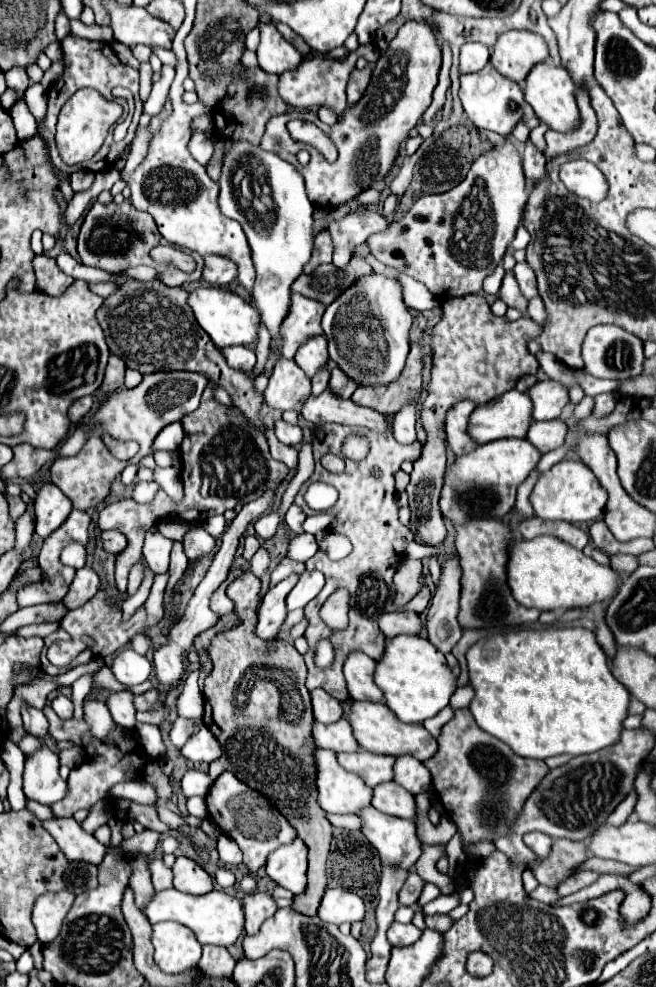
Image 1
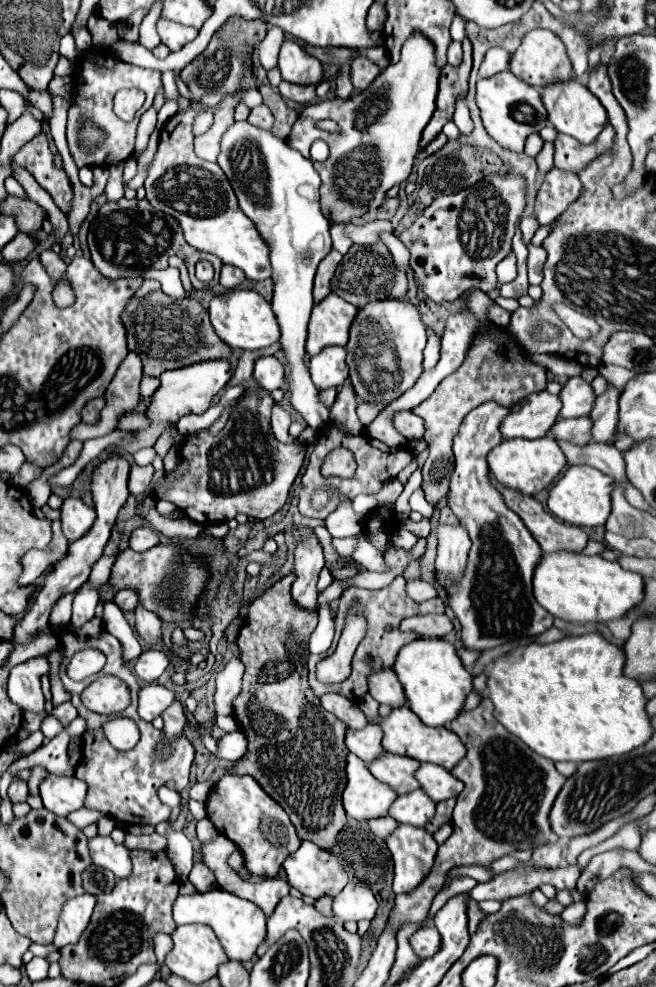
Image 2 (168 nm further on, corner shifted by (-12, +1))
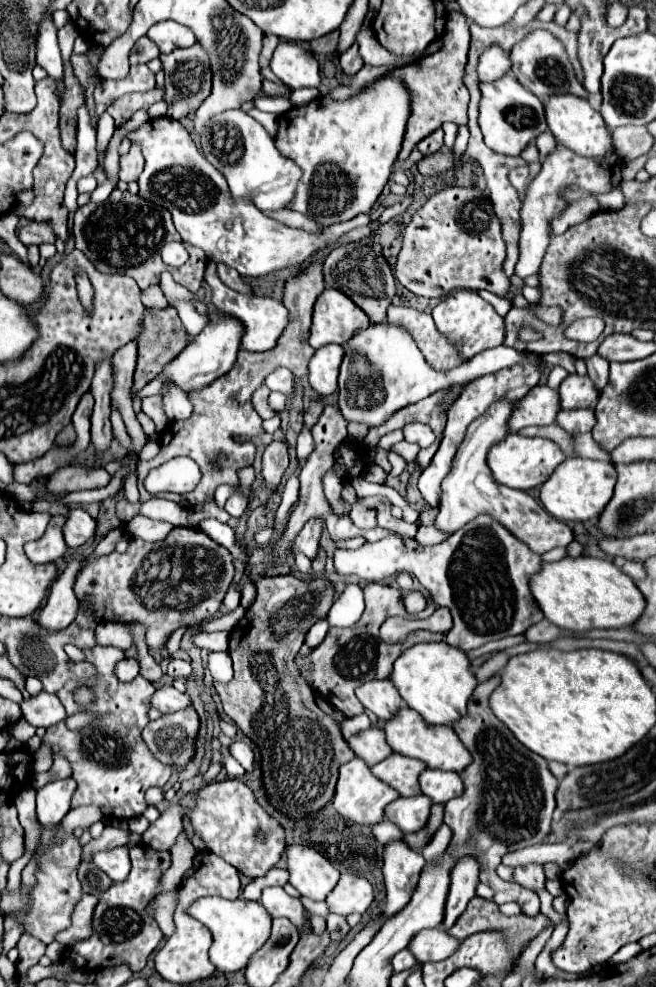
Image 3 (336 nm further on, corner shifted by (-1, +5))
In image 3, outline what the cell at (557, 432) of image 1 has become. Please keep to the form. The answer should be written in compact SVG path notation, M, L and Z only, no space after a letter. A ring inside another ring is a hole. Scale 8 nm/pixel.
M563 409L557 415L557 423L571 435L579 435L579 433L587 433L593 429L595 425L595 409Z

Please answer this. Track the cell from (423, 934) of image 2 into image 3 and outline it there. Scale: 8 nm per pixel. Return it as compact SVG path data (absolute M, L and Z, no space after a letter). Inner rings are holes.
M437 927L417 933L417 937L413 937L413 941L409 943L409 951L417 957L419 963L445 961L459 949L459 945L461 945L459 939L451 937L449 933Z

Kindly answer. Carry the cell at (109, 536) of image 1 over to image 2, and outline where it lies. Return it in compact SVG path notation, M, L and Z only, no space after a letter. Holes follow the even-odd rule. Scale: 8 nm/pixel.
M140 527L140 529L134 529L132 531L132 535L130 535L130 549L134 549L134 551L148 551L148 549L152 549L154 545L158 545L160 543L160 539L158 539L158 535L152 531L152 529L148 529L148 527Z

